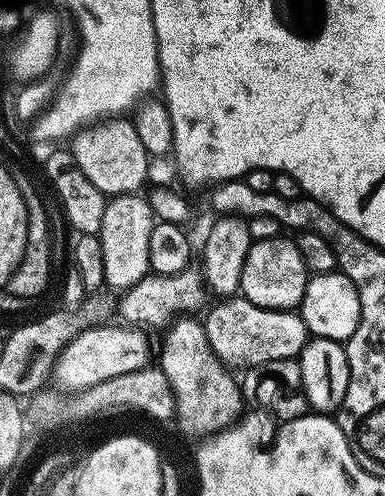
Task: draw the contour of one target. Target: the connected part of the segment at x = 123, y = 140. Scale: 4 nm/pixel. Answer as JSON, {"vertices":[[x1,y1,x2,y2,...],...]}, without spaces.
{"vertices":[[109,117,85,126,89,127,74,137,71,150,79,169,87,173,87,181,91,181,91,185,106,197,140,192,149,175,151,156,143,149,143,141,139,141,135,125,125,117]]}

